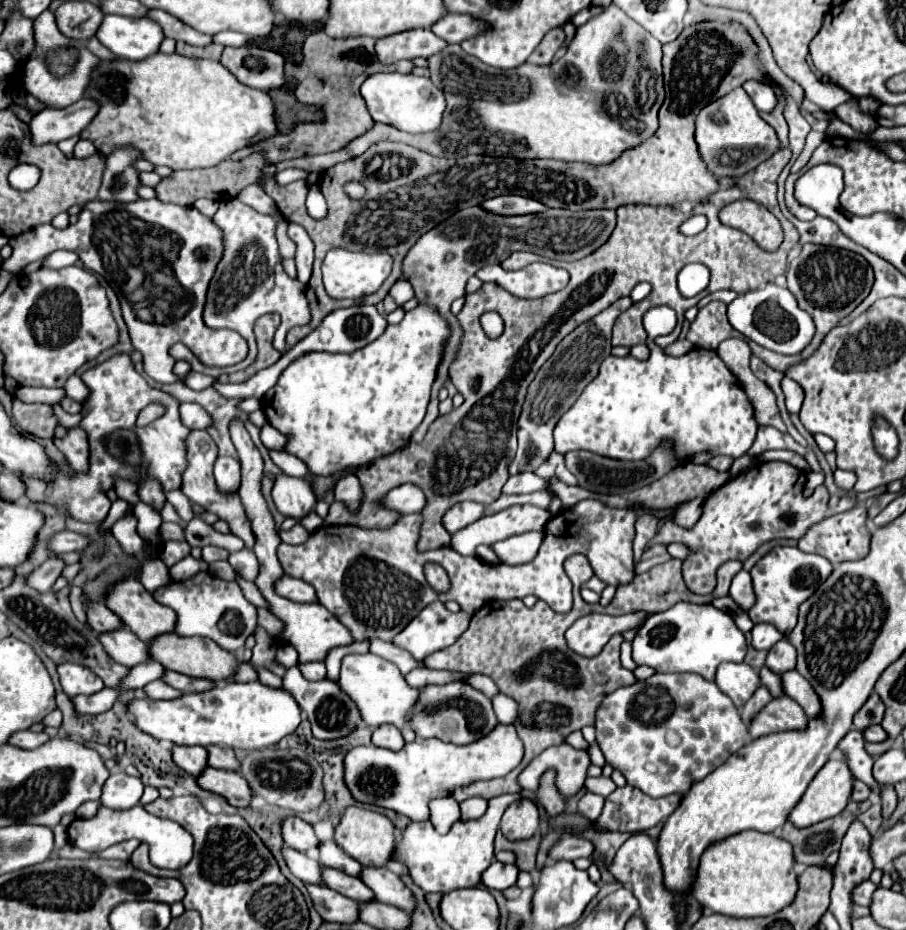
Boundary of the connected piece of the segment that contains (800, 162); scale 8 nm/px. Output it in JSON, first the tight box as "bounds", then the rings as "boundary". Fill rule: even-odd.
{"bounds":[791,131,825,172],"boundary":[[[811,131],[807,136],[807,144],[805,144],[805,148],[803,148],[803,152],[801,152],[801,156],[795,160],[795,164],[791,166],[791,172],[799,172],[807,162],[809,162],[809,158],[811,158],[811,154],[813,154],[813,150],[821,144],[825,140],[825,134],[823,132]]]}

